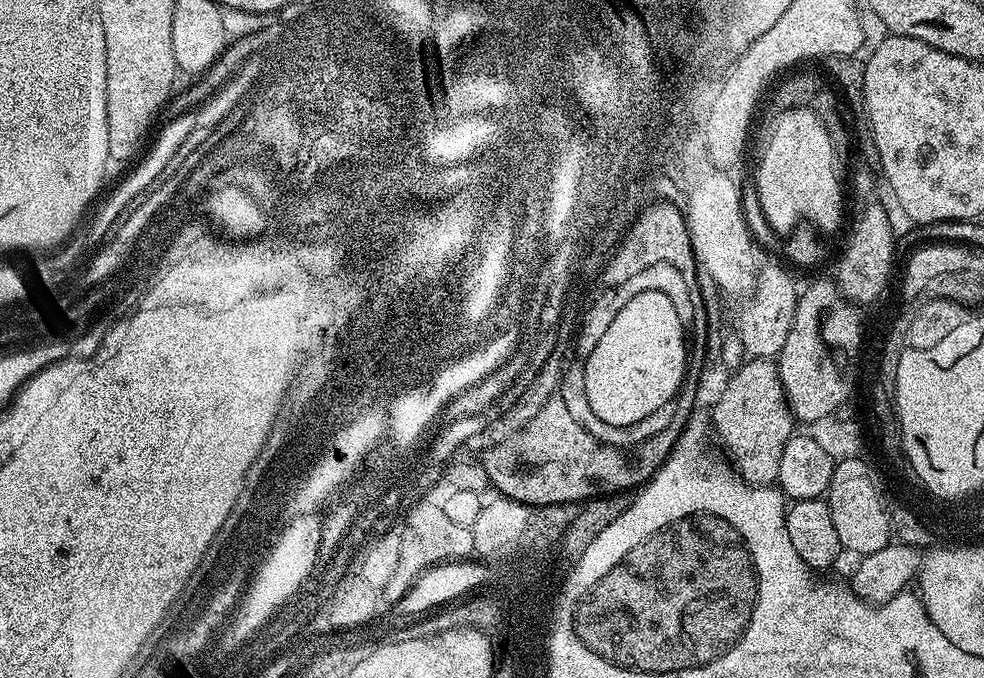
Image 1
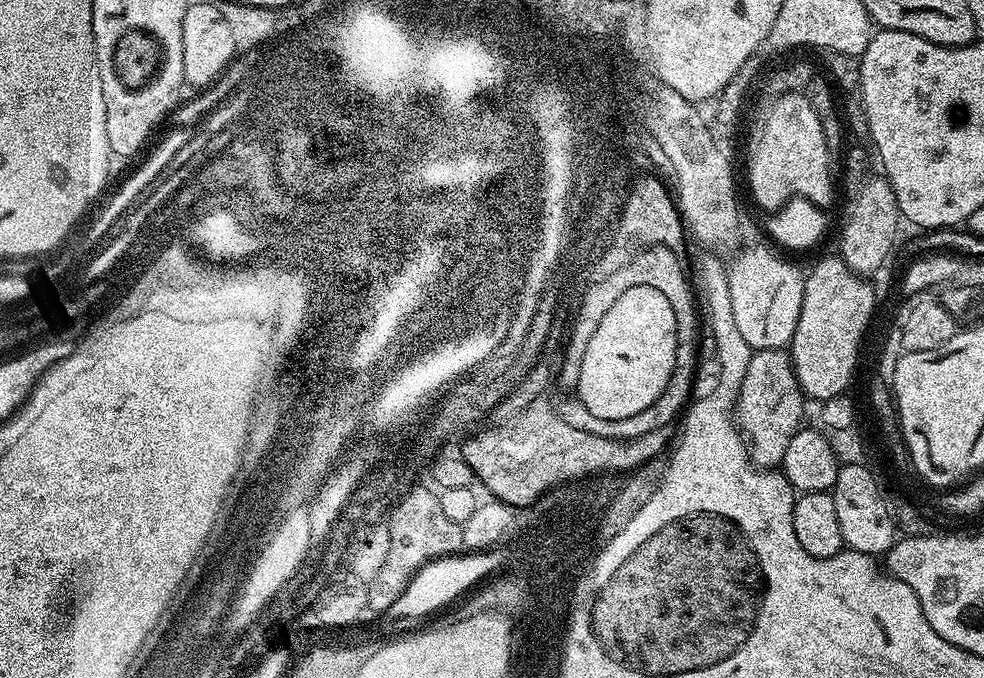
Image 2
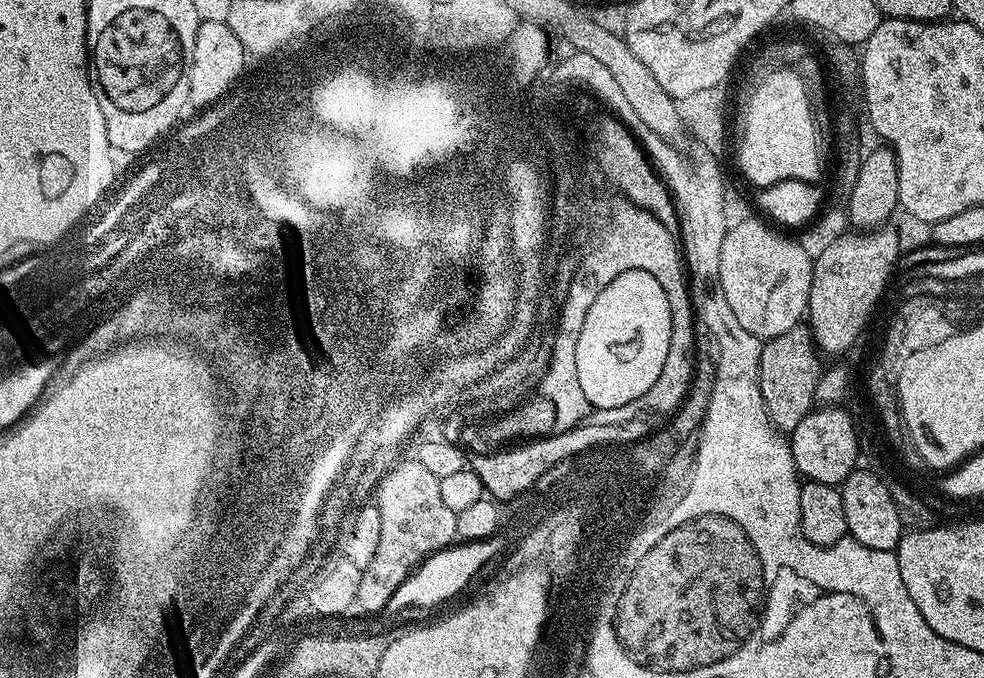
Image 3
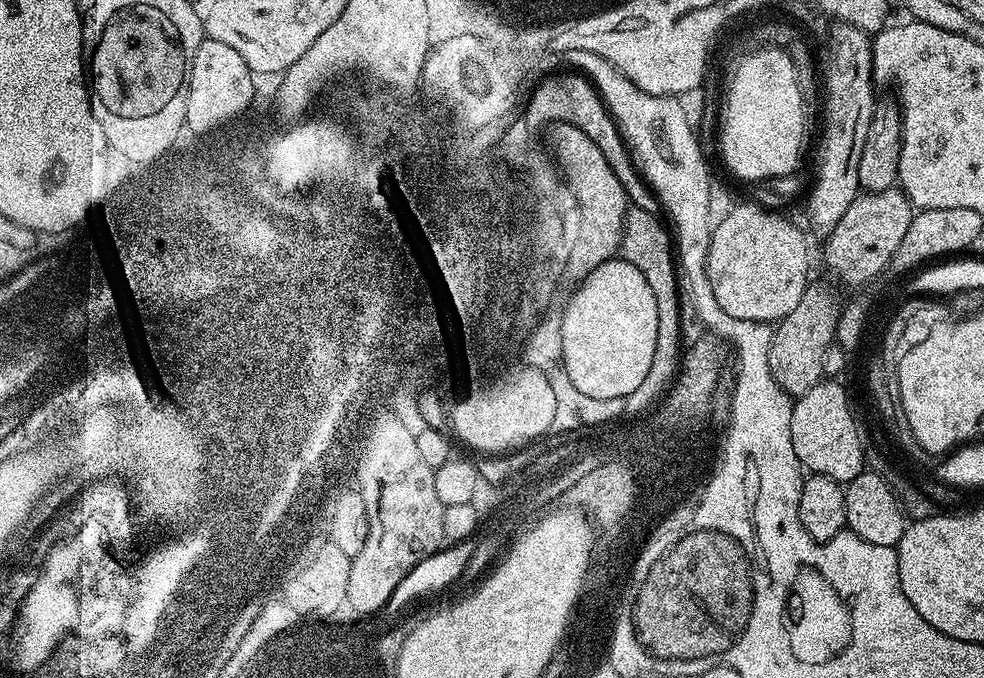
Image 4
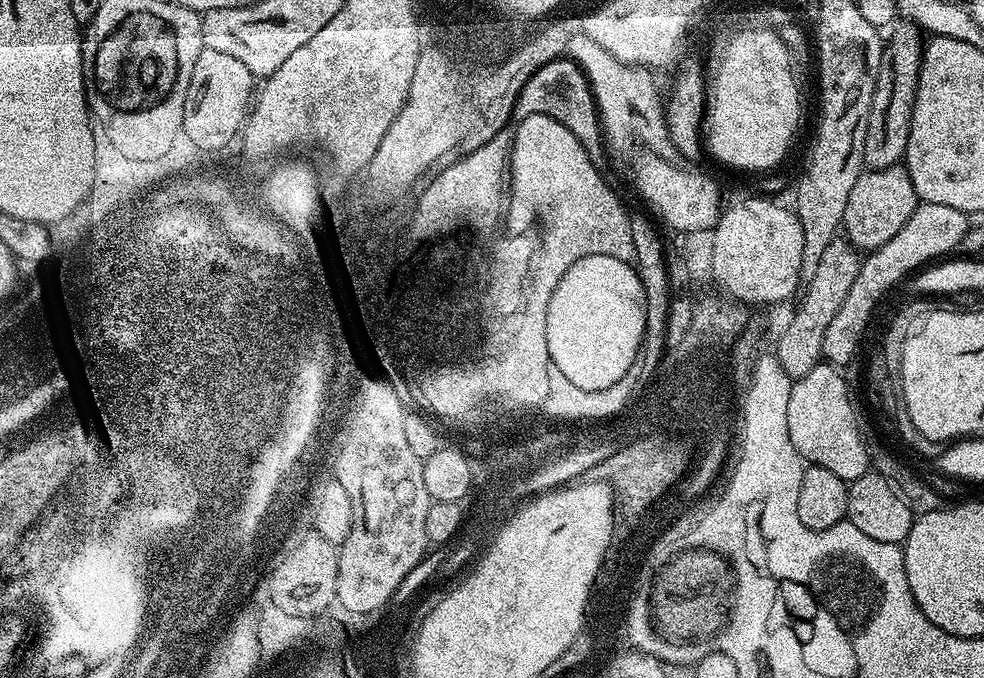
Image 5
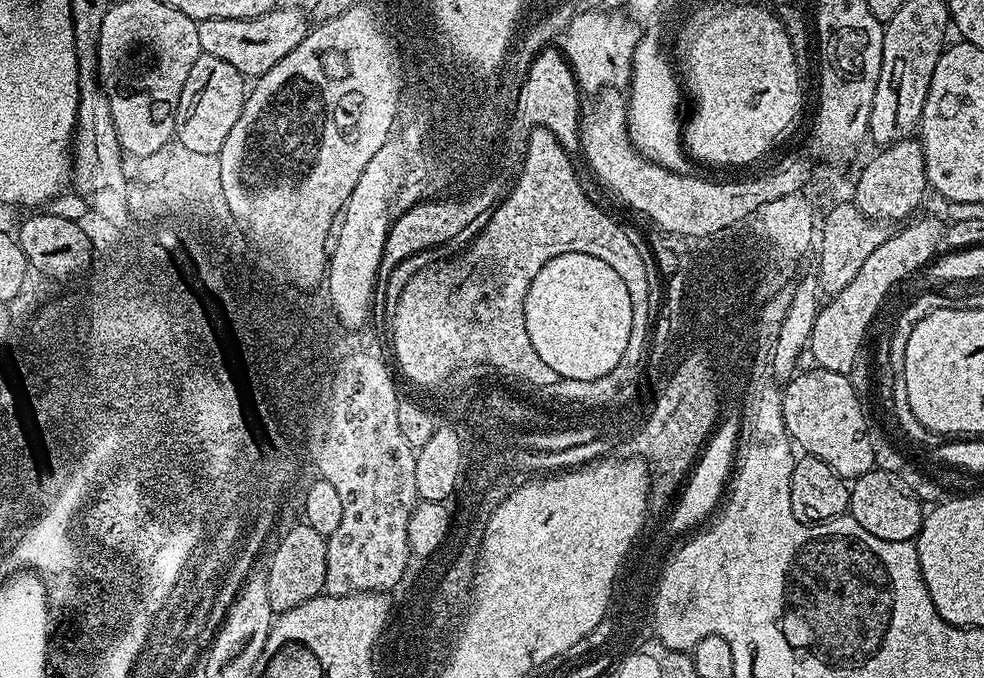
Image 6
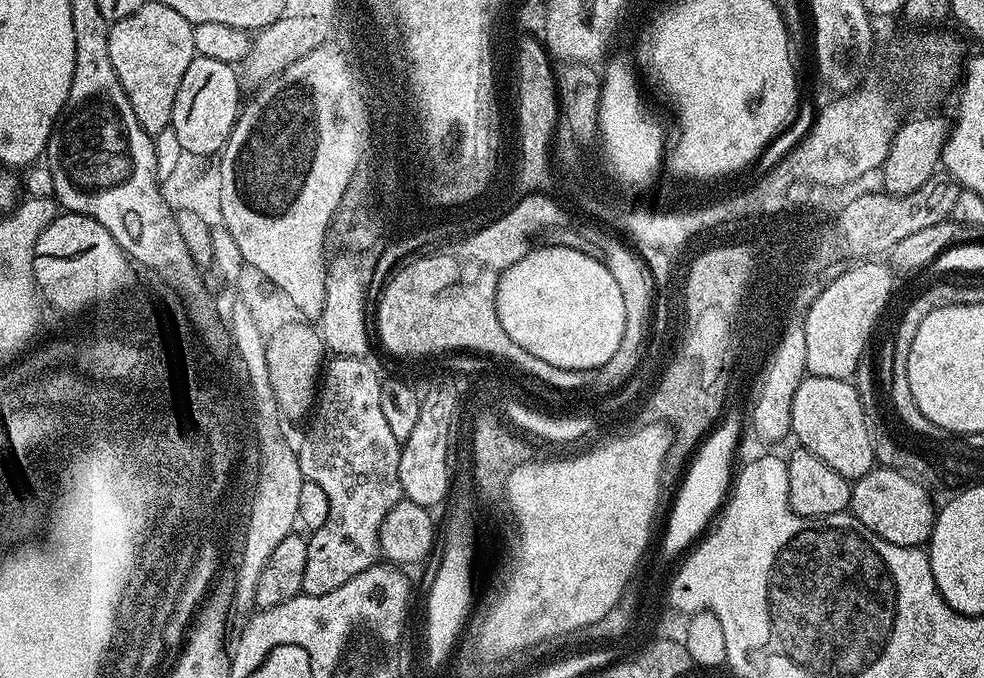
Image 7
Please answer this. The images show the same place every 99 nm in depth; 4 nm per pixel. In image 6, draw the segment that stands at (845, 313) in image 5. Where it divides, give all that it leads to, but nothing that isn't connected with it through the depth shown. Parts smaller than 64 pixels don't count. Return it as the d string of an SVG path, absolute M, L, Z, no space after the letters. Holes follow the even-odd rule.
M924 216L921 220L913 219L904 226L909 228L904 228L901 232L893 231L888 240L882 242L882 246L878 246L878 250L874 250L874 254L866 258L866 262L862 262L862 270L854 274L854 282L850 282L846 290L831 297L821 307L818 318L814 318L814 330L808 343L810 356L812 352L813 358L816 359L813 360L815 367L830 370L830 346L858 346L858 334L870 332L873 327L872 319L881 315L877 304L881 298L880 294L884 295L885 288L899 285L911 272L918 271L920 267L923 269L941 251L946 224L940 216L939 218Z

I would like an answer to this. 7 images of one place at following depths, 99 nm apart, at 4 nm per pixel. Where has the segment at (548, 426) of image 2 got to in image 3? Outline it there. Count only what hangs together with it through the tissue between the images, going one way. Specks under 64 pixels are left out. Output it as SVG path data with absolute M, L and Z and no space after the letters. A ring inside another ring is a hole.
M637 418L634 420L627 420L625 424L614 424L609 422L604 428L589 428L586 422L578 424L575 428L568 430L567 432L558 432L549 436L541 436L539 438L529 439L527 442L520 442L516 445L517 448L510 448L512 446L504 446L499 450L501 452L484 452L481 456L471 457L470 467L474 473L478 476L484 486L485 493L491 499L497 502L503 502L503 500L512 500L515 496L523 497L525 493L532 490L539 479L542 478L542 474L546 474L548 470L555 463L562 461L571 461L574 456L580 456L583 452L588 452L591 448L603 449L605 446L619 446L622 444L634 444L640 440L649 439L650 428L648 428L647 419Z

